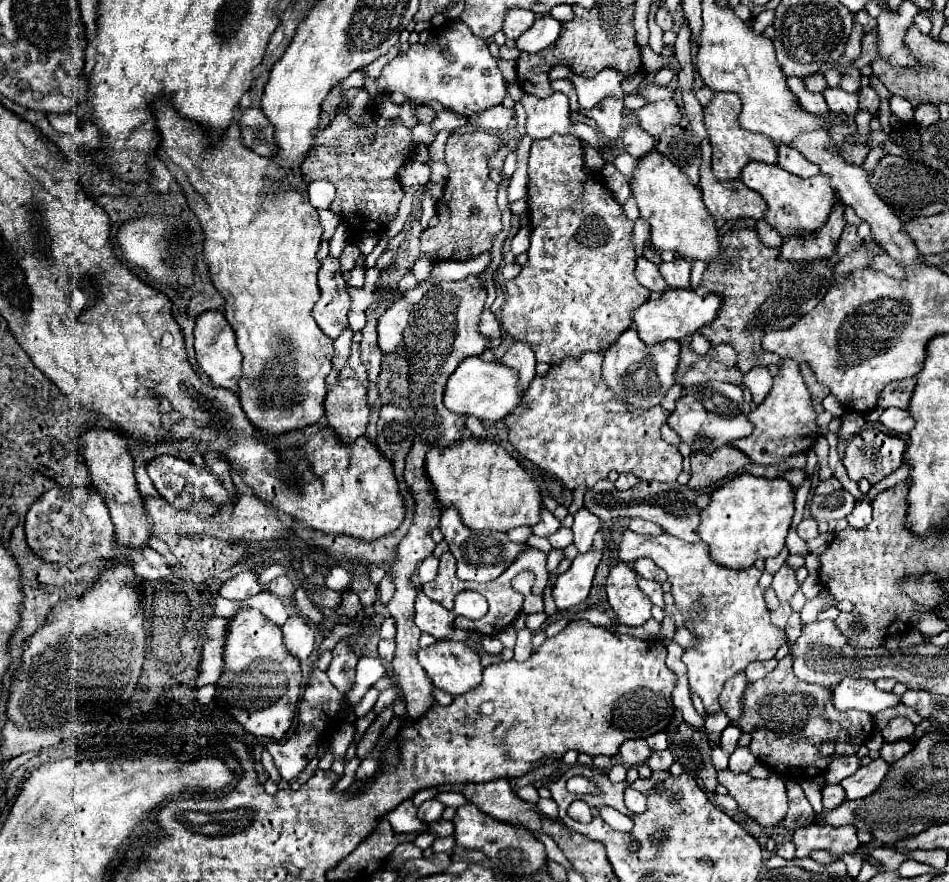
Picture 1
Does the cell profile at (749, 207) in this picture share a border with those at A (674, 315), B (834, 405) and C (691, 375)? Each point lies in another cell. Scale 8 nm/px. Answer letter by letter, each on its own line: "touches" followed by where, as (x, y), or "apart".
A: apart
B: apart
C: apart

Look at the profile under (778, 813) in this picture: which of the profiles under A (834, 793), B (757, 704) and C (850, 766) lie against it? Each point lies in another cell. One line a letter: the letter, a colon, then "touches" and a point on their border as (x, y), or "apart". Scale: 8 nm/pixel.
A: apart
B: touches (779, 776)
C: apart

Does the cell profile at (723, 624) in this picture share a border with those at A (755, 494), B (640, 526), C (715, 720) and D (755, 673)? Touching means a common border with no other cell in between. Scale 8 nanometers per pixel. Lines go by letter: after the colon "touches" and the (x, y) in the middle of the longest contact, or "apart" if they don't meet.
A: touches (718, 563)
B: touches (644, 534)
C: touches (713, 711)
D: touches (756, 660)

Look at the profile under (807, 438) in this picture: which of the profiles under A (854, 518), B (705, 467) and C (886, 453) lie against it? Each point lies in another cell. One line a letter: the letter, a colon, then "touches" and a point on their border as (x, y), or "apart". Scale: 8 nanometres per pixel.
A: apart
B: touches (742, 451)
C: apart

